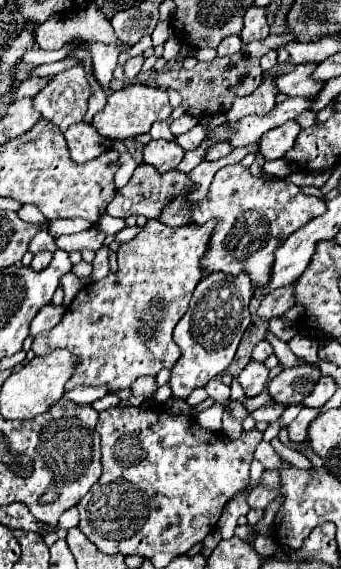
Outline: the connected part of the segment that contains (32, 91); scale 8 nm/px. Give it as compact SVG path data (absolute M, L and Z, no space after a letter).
M46 75L46 77L30 77L28 81L24 81L18 91L16 91L16 99L22 99L22 97L30 97L30 95L36 95L44 89L44 85L52 79L54 75Z

